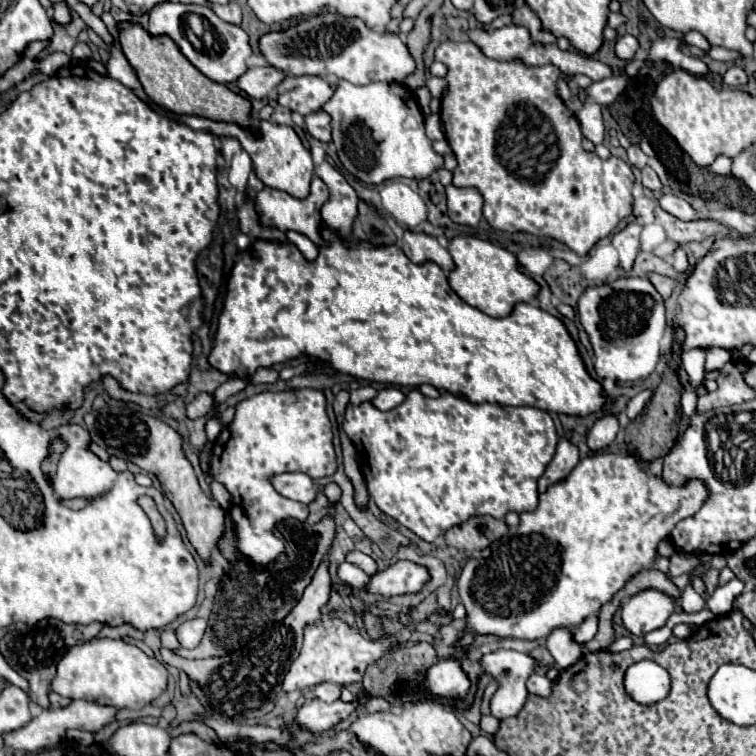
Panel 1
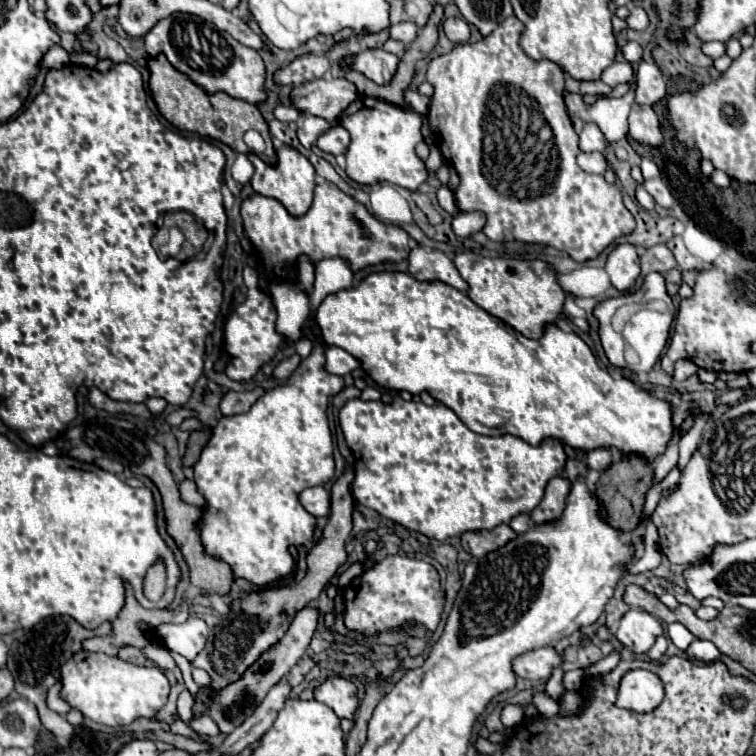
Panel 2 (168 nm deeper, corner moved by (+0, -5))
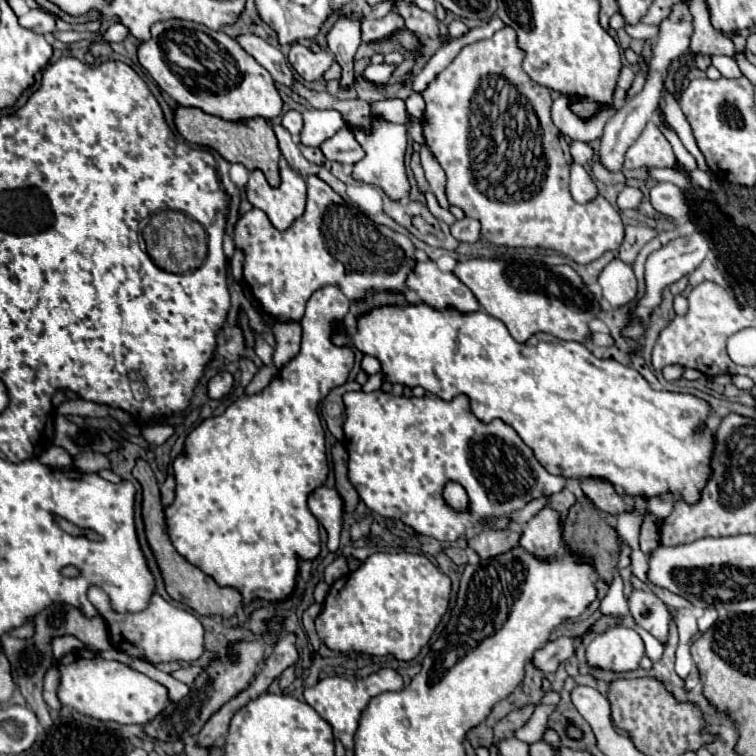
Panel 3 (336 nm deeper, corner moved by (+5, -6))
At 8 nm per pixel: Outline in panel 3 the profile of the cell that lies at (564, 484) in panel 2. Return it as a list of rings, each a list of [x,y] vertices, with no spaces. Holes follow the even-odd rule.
[[[551,507],[539,511],[525,527],[521,535],[521,547],[531,551],[537,559],[553,559],[563,555],[561,531],[559,531],[559,513]]]

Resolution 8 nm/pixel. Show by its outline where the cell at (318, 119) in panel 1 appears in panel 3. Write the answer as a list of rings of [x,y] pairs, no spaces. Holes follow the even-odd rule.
[[[347,127],[339,129],[331,139],[327,139],[321,145],[321,151],[327,159],[347,165],[355,165],[359,159],[363,159],[363,147],[359,147],[353,131]]]

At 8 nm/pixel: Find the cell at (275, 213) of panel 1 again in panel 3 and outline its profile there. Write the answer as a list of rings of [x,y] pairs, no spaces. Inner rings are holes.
[[[315,175],[305,177],[307,183],[307,207],[305,213],[295,219],[287,231],[277,231],[267,215],[259,209],[247,211],[235,227],[235,247],[243,251],[243,277],[251,287],[251,293],[261,303],[261,307],[273,315],[277,321],[301,321],[305,313],[307,299],[321,287],[335,285],[343,291],[349,301],[361,301],[369,293],[407,293],[407,275],[415,269],[415,247],[409,237],[391,231],[385,225],[375,225],[365,217],[355,205],[343,201],[325,181]]]

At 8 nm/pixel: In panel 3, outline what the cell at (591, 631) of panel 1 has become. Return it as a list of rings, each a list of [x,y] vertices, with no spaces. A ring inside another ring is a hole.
[[[547,693],[545,699],[541,701],[541,705],[535,707],[535,713],[531,715],[529,723],[523,727],[523,729],[517,729],[513,731],[513,737],[517,737],[519,741],[531,745],[535,741],[539,741],[543,737],[543,731],[545,731],[545,723],[547,723],[547,715],[553,711],[555,703],[559,701],[559,695],[557,693]]]

